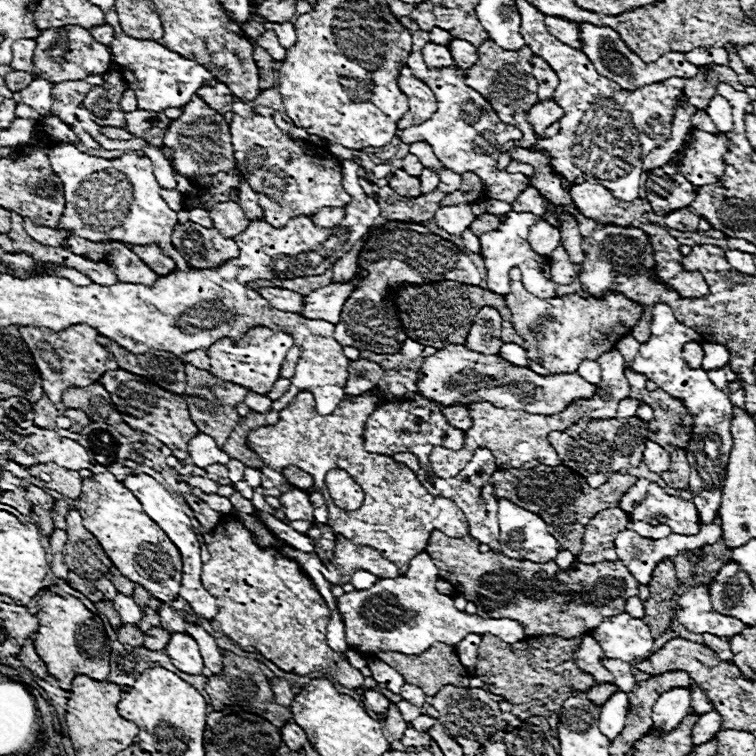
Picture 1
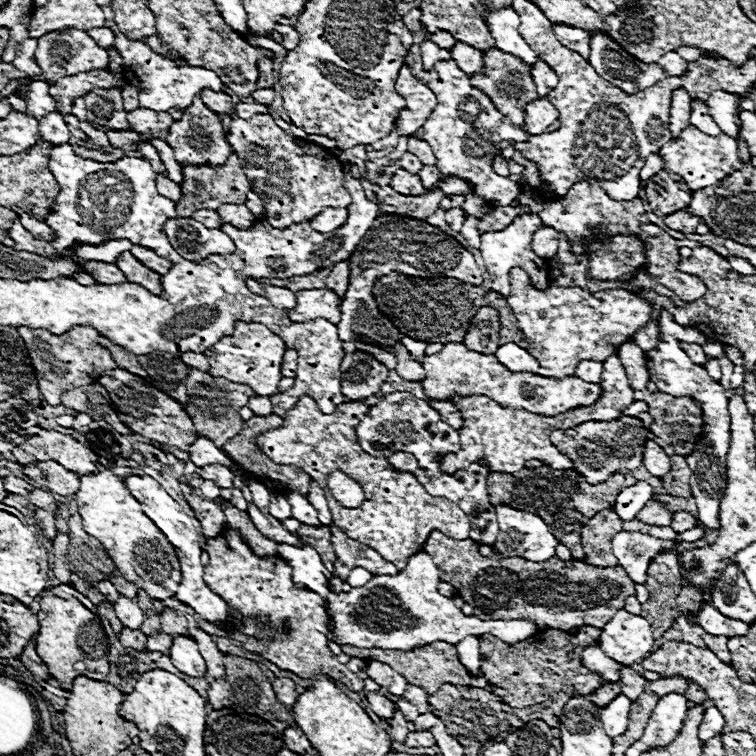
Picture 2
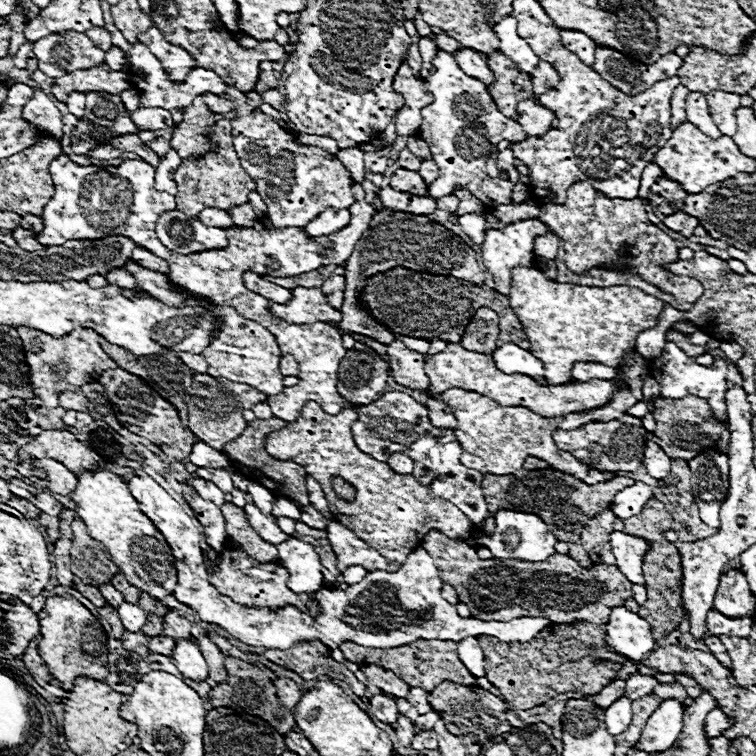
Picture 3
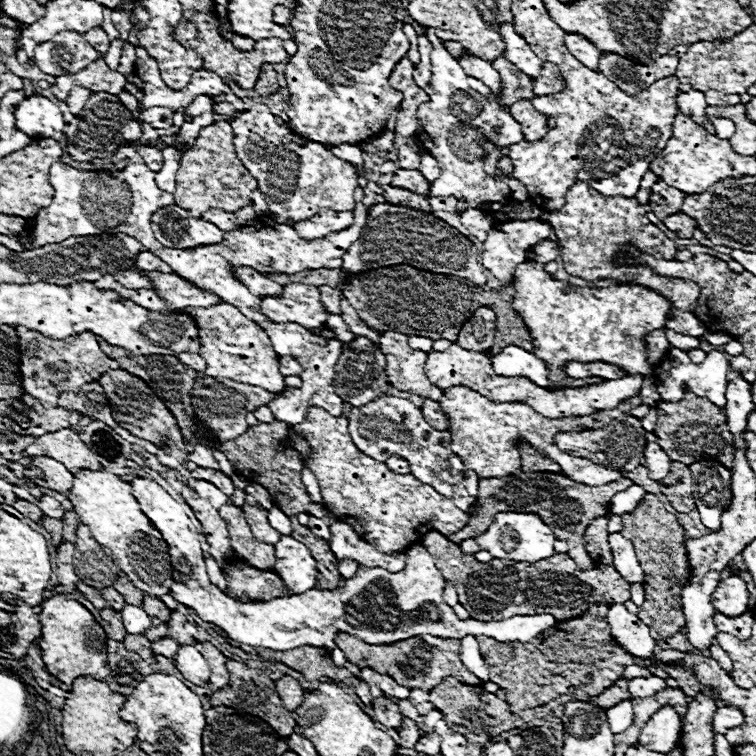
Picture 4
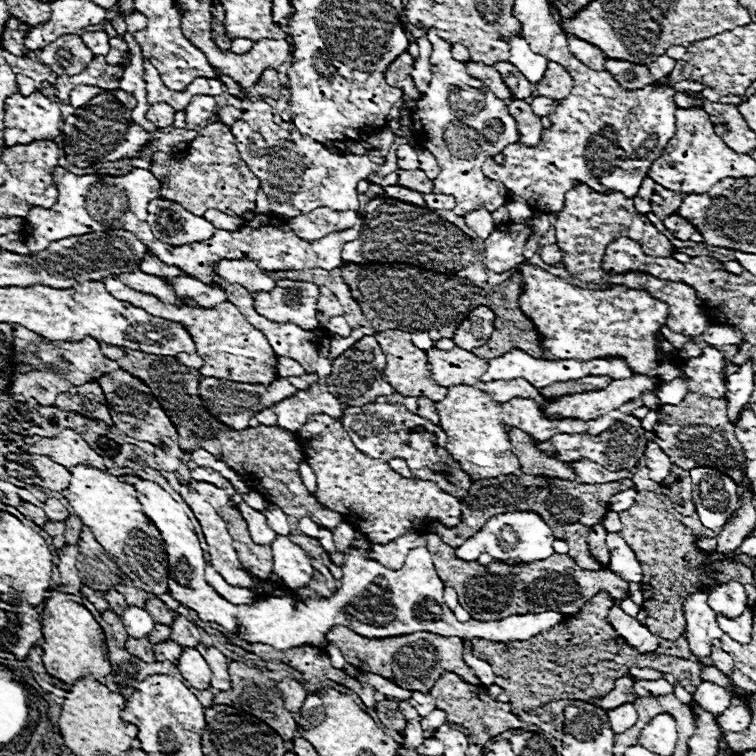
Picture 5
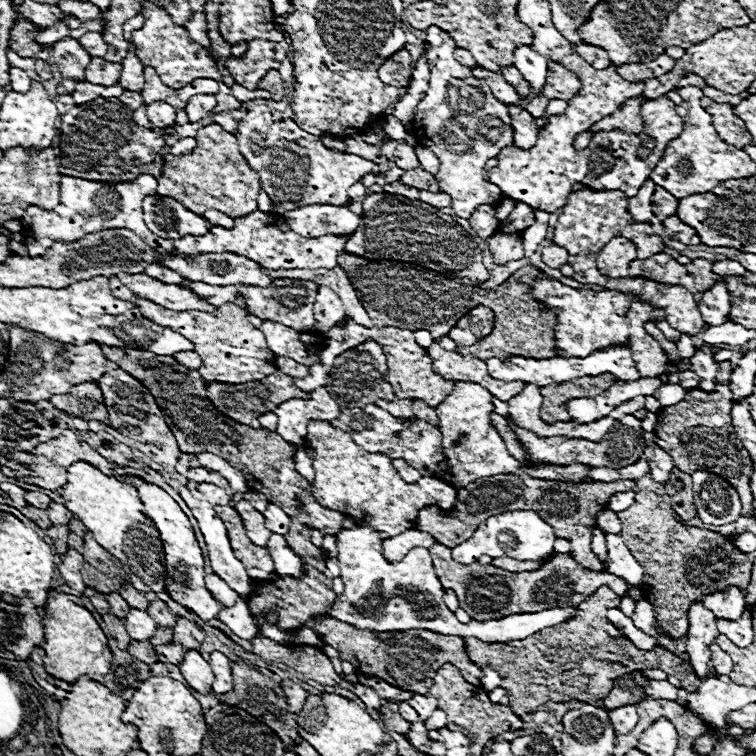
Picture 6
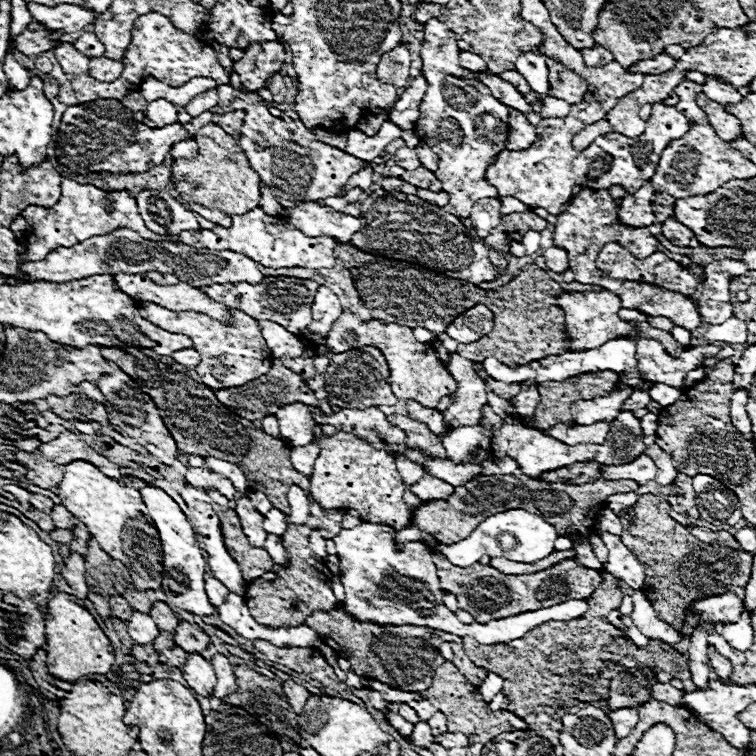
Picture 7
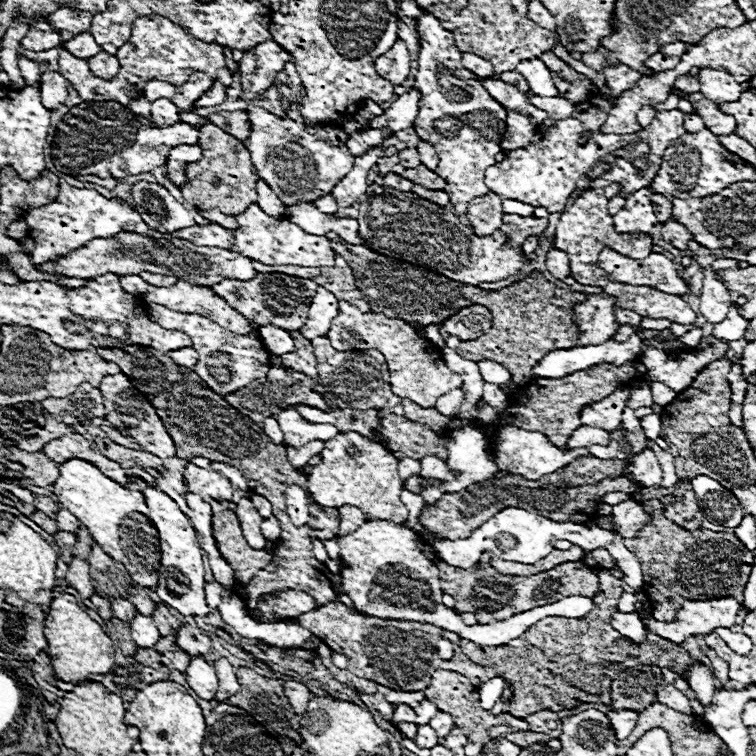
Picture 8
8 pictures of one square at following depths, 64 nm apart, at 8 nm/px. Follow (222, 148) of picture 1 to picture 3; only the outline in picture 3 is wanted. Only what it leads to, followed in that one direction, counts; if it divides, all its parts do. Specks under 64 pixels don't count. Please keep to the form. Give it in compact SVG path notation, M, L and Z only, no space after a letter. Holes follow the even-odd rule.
M202 96L184 108L184 120L174 126L170 144L182 160L190 156L204 156L212 150L208 140L208 130L216 126L216 114L204 104Z

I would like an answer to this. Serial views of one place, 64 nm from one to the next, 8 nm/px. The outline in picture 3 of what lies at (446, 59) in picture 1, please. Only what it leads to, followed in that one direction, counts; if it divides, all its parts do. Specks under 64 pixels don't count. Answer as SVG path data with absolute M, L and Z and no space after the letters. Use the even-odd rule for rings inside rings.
M420 38L418 46L420 46L420 54L422 54L422 69L417 79L423 81L429 76L430 68L432 68L432 60L434 60L434 56L438 52L438 46L430 38Z

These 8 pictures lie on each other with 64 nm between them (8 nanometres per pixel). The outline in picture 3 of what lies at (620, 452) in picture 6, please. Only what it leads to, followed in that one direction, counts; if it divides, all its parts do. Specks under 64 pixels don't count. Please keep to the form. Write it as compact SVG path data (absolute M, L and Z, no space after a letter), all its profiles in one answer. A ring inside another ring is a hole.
M624 416L624 424L620 420L612 422L588 422L576 430L556 430L554 442L560 450L570 452L572 456L580 458L586 466L592 466L596 470L604 472L636 472L642 466L642 454L644 454L644 440L646 430L640 422L640 418Z

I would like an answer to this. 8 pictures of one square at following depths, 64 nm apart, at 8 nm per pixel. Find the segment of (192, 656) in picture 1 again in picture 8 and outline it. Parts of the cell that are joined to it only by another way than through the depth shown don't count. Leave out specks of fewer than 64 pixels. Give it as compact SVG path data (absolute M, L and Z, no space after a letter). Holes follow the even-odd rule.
M194 656L186 668L188 686L204 700L212 700L218 690L218 678L214 666L210 666L202 656Z

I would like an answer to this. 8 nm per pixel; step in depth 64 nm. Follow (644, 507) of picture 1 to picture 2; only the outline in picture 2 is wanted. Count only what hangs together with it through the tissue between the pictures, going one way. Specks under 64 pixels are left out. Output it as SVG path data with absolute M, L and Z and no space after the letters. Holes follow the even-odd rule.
M680 510L680 512L674 512L672 514L672 520L670 520L670 528L674 530L674 532L686 532L686 530L690 530L690 528L696 528L696 518L690 514L690 512L684 512L684 510Z

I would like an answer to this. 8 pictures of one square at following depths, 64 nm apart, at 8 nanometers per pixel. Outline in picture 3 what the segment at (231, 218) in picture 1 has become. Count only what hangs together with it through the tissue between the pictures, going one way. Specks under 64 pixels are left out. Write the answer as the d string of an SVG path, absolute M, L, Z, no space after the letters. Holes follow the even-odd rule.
M242 204L242 206L232 206L226 210L234 222L234 226L240 226L240 228L248 228L248 226L254 226L256 222L256 214L252 210L252 206L248 204Z

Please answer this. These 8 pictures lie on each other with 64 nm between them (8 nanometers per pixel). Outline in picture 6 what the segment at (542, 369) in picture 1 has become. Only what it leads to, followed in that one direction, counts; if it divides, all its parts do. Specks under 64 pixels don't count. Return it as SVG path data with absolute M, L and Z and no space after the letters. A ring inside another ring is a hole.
M542 272L532 282L532 298L544 304L544 308L554 310L558 316L558 324L554 326L554 332L556 332L556 348L560 356L586 358L588 354L596 350L604 350L612 344L630 346L632 360L642 378L658 378L660 374L664 374L666 366L670 364L658 341L644 330L646 322L664 320L666 318L664 310L654 308L648 302L642 302L634 294L624 294L620 290L602 290L602 292L576 290Z

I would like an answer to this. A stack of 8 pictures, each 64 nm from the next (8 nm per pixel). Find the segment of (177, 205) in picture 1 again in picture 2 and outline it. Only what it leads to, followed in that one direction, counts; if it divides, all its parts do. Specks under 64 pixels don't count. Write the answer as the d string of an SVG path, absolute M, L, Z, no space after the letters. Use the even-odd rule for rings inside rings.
M156 176L156 178L158 178L158 190L160 190L160 194L164 194L166 198L170 198L174 204L178 204L178 200L180 200L180 186L174 184L168 178L162 178L162 176Z

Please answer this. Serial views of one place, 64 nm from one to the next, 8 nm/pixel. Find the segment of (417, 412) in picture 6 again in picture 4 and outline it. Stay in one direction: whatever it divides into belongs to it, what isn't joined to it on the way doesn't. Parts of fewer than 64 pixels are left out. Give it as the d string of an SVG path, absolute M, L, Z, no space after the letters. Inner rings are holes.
M426 398L424 404L422 404L422 410L424 410L424 416L428 418L428 422L430 422L432 428L436 428L436 430L448 430L448 418L446 418L444 410L440 408L440 404L436 400Z

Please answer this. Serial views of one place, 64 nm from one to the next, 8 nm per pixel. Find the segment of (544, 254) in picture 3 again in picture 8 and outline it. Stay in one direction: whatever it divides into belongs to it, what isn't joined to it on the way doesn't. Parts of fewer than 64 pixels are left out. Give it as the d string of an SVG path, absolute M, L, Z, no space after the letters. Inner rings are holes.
M548 250L546 254L546 268L558 278L558 280L564 280L568 274L570 274L570 266L568 266L568 256L566 252L562 250Z

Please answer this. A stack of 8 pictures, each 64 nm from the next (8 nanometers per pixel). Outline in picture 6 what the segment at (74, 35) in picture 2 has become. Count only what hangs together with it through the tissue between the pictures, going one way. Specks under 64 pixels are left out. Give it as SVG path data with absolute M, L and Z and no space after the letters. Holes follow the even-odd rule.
M62 38L50 48L50 64L60 66L64 78L84 78L84 71L91 56L80 46L76 38Z

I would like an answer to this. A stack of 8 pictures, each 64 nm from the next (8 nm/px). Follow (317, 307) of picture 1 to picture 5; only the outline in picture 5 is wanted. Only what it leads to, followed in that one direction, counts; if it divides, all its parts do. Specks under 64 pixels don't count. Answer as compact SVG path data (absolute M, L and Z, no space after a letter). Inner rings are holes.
M278 280L276 290L268 294L256 292L256 310L272 322L290 322L304 326L304 330L314 330L318 322L318 286L310 282Z

